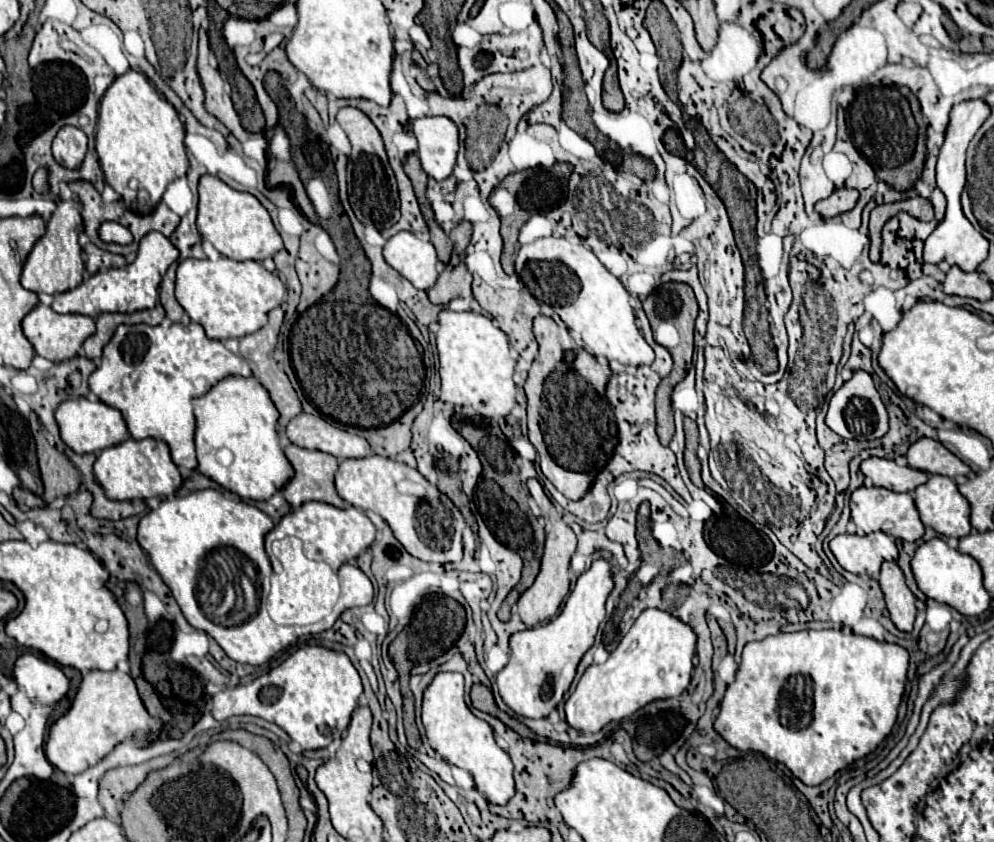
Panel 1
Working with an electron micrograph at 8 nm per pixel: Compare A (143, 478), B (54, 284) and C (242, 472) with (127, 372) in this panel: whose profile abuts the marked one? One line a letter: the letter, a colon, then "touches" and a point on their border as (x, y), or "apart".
A: touches (163, 442)
B: apart
C: touches (194, 438)

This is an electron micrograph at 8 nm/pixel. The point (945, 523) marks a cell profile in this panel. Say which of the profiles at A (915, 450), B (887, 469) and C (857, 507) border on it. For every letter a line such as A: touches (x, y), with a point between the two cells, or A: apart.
A: touches (941, 474)
B: touches (921, 483)
C: touches (917, 510)

